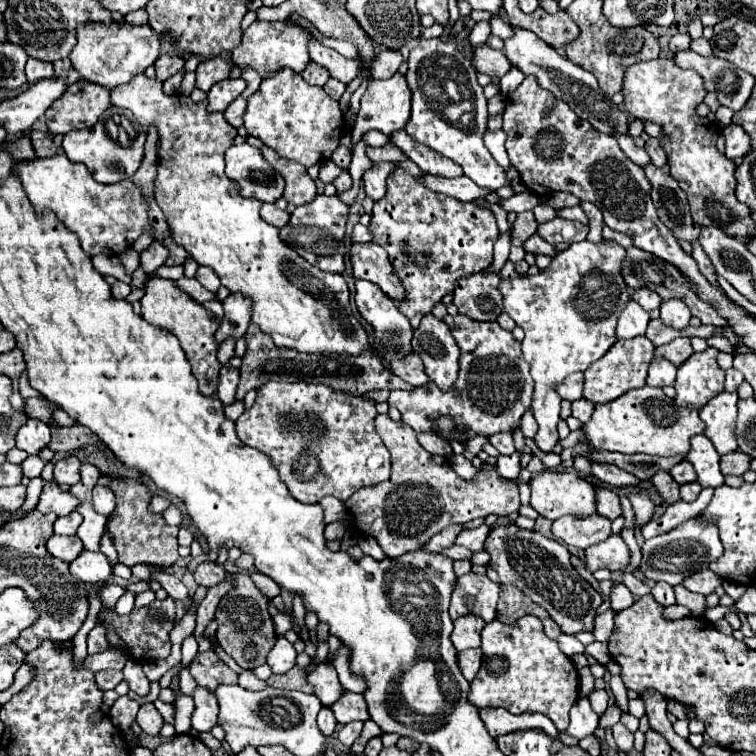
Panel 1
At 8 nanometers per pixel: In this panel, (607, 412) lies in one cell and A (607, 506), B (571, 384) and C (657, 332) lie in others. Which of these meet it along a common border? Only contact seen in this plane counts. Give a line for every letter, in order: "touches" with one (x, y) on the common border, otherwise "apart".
A: apart
B: apart
C: apart

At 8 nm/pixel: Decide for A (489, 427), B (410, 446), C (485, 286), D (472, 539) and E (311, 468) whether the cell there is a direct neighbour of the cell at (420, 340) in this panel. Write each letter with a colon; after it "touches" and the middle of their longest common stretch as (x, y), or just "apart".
A: touches (458, 359)
B: apart
C: apart
D: apart
E: apart

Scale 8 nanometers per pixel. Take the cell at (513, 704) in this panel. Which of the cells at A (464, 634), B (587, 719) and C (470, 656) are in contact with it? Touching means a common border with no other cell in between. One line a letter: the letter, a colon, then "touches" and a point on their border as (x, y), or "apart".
A: touches (480, 634)
B: touches (569, 713)
C: touches (480, 664)

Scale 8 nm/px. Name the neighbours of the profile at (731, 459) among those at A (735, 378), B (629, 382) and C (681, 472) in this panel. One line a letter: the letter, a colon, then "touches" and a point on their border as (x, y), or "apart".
A: apart
B: apart
C: apart

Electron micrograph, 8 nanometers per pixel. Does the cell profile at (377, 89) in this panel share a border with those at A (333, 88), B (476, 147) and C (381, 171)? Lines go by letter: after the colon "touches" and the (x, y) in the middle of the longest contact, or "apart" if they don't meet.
A: apart
B: touches (410, 101)
C: apart

